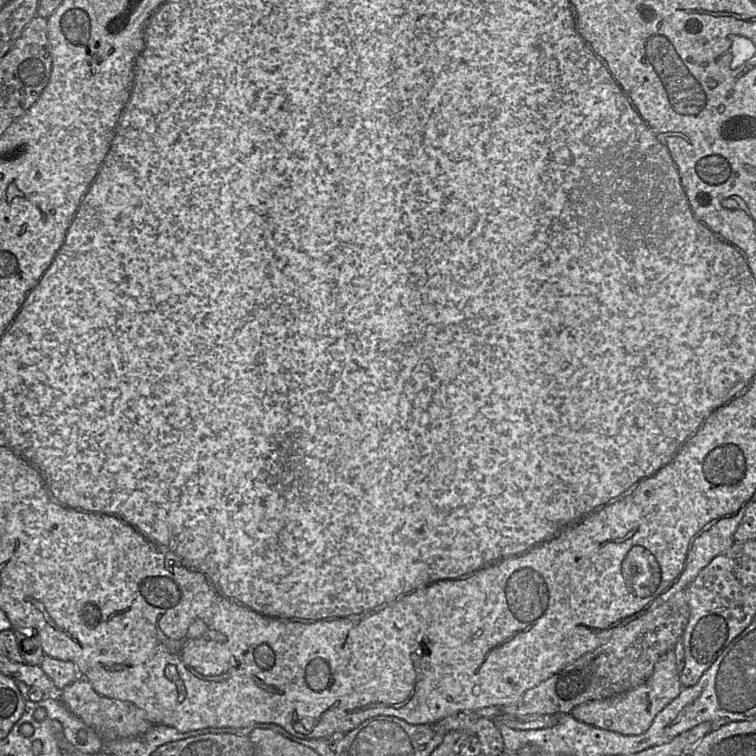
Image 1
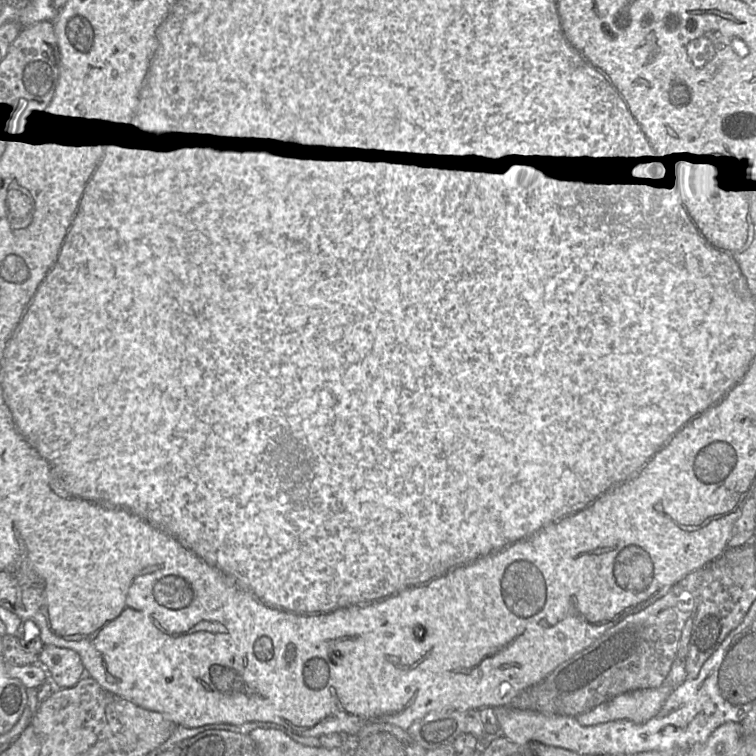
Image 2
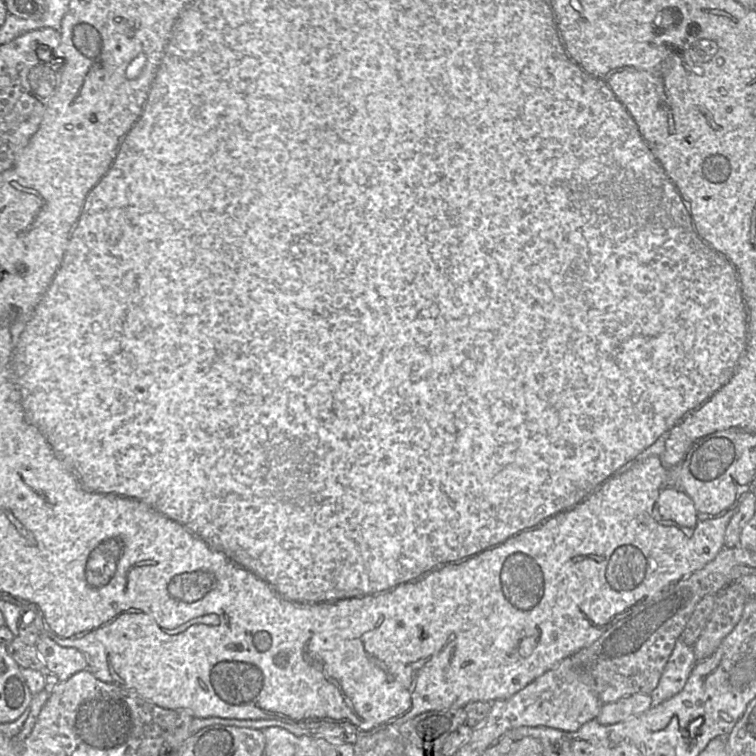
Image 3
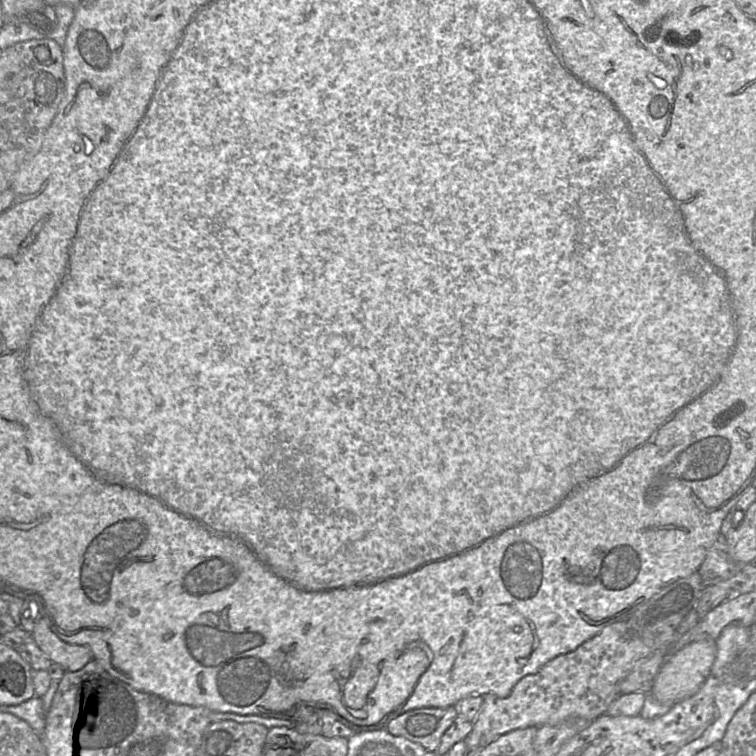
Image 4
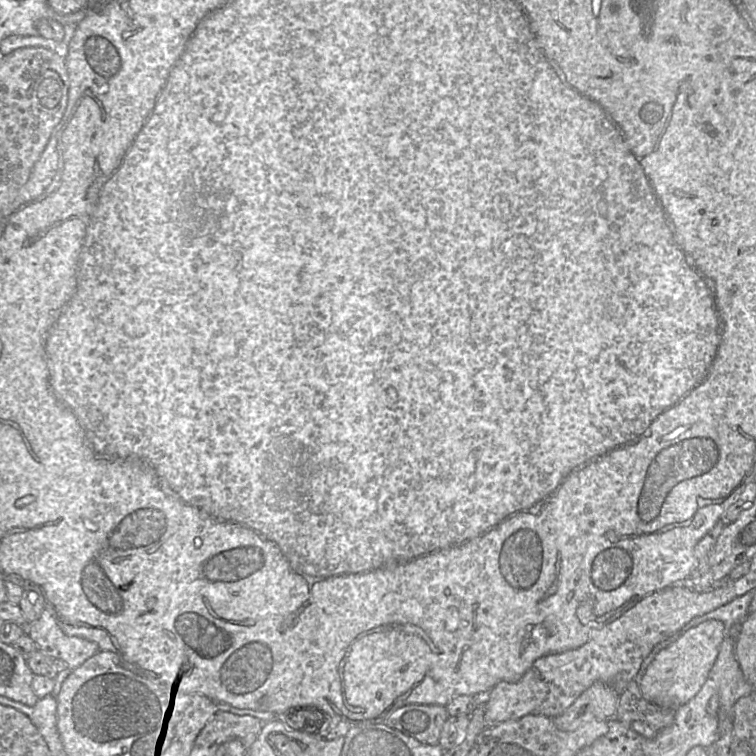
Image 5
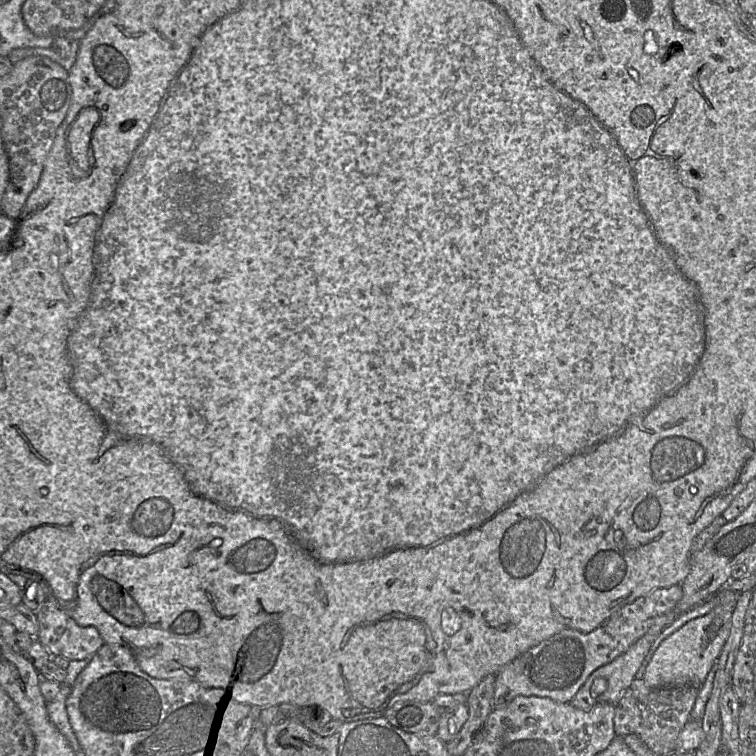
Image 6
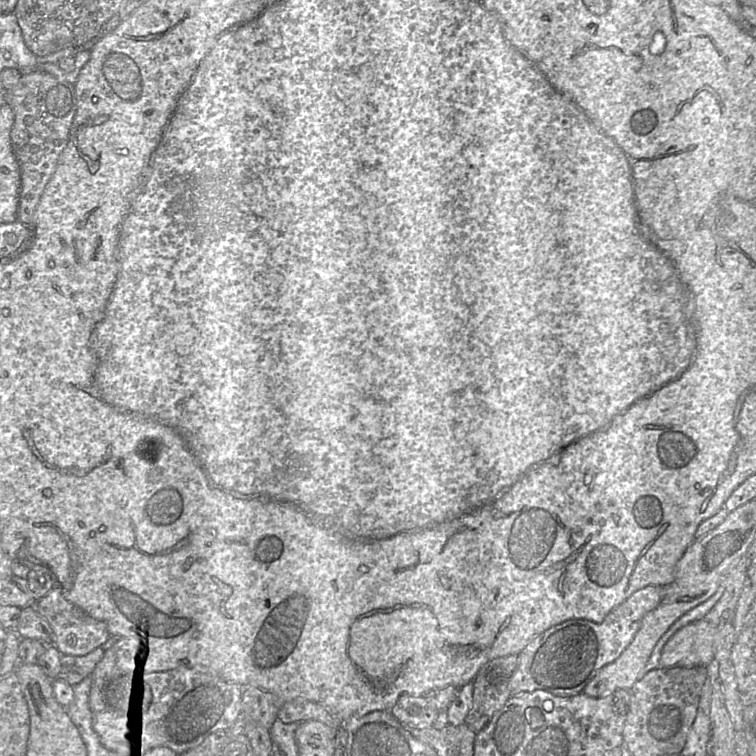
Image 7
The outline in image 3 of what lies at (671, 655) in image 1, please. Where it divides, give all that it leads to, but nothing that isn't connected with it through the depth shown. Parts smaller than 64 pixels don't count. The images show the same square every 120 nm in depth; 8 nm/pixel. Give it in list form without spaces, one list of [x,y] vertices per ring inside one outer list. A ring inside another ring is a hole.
[[[633,694],[617,701],[603,704],[596,717],[602,725],[615,724],[638,716],[652,708],[652,698],[648,694]]]

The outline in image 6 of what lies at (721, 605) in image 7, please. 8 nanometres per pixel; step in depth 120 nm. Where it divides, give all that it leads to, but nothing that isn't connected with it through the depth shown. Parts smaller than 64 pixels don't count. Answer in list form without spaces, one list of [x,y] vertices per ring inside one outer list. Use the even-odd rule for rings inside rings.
[[[719,604],[707,614],[690,620],[665,638],[653,653],[643,675],[652,688],[691,685],[701,687],[716,662],[730,632],[734,608]]]

